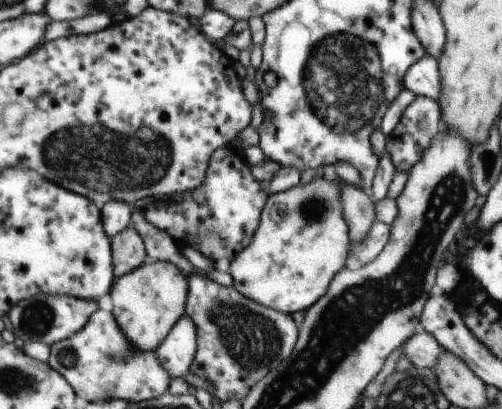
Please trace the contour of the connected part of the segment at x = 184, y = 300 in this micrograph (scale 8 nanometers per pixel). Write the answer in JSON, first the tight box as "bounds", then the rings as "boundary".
{"bounds":[111,259,191,351],"boundary":[[[149,259],[141,268],[117,278],[111,292],[113,311],[119,324],[139,350],[158,351],[173,328],[187,314],[190,292],[191,278],[183,270],[181,272],[175,262]]]}

